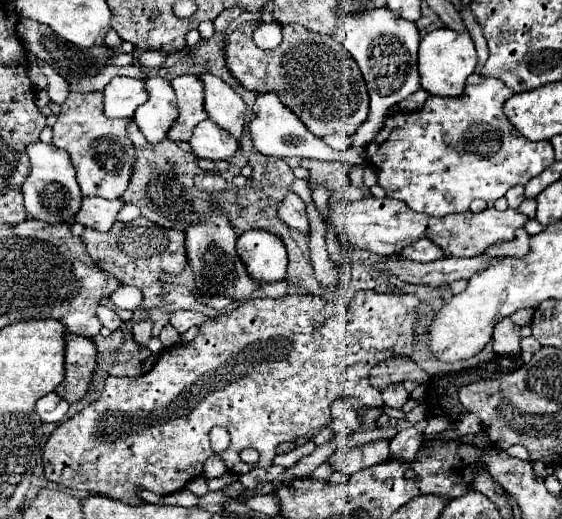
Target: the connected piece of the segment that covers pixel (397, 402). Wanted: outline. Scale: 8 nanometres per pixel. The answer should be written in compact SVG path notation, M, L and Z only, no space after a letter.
M400 382L400 384L388 384L388 386L382 388L380 392L382 392L384 404L388 404L388 406L392 406L392 408L402 408L404 402L408 400L408 392L406 392L406 388L404 388L402 382Z

